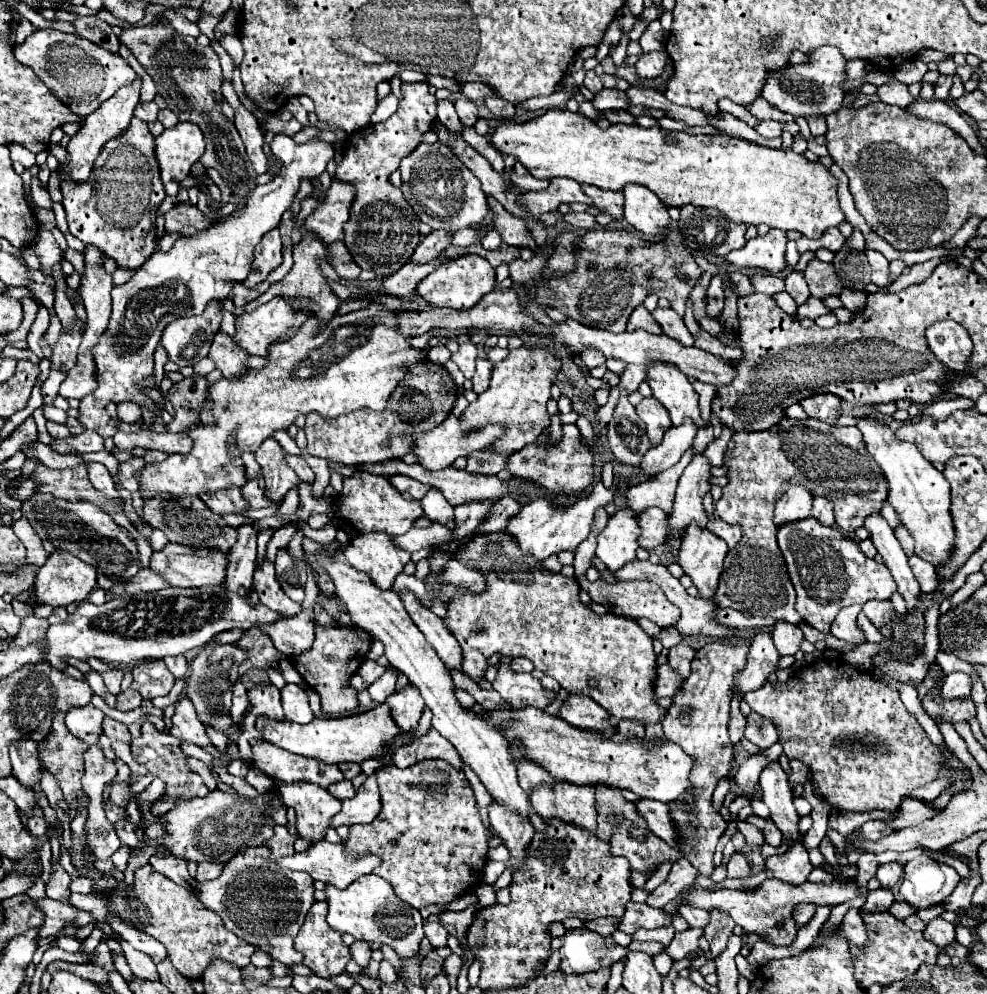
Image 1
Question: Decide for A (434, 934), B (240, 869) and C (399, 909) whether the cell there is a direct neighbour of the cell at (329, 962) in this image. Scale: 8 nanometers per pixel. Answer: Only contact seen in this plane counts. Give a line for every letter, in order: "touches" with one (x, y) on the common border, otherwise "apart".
A: apart
B: touches (298, 931)
C: touches (327, 920)

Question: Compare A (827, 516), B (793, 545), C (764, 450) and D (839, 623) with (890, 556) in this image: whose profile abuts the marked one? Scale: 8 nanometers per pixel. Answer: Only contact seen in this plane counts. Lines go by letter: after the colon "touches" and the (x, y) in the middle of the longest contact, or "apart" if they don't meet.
A: apart
B: touches (891, 575)
C: touches (869, 515)
D: apart

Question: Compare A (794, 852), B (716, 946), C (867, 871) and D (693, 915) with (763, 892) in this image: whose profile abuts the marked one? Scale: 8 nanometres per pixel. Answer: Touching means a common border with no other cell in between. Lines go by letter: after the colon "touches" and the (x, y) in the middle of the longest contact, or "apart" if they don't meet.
A: touches (787, 882)
B: touches (725, 913)
C: touches (858, 885)
D: touches (695, 907)

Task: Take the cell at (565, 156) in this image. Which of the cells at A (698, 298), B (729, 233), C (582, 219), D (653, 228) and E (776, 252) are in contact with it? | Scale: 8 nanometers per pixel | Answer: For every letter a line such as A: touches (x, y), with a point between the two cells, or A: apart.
A: apart
B: touches (718, 210)
C: apart
D: touches (649, 189)
E: touches (779, 229)

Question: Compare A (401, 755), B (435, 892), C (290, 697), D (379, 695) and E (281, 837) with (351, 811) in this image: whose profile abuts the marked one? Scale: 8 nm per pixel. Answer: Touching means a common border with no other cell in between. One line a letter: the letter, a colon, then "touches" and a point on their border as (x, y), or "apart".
A: apart
B: touches (380, 804)
C: apart
D: apart
E: apart

